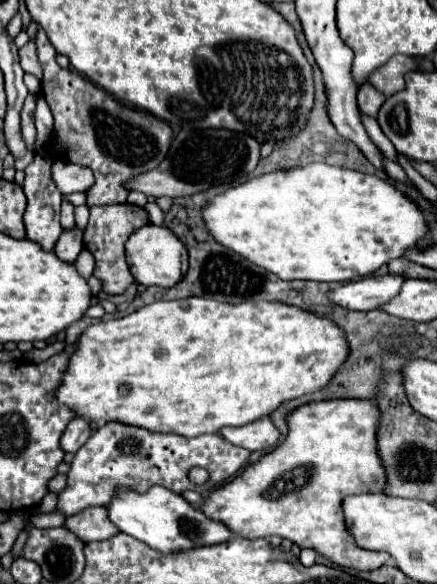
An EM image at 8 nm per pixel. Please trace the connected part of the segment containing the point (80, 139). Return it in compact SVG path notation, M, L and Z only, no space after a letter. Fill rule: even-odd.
M45 31L37 33L37 55L43 67L41 91L55 119L55 137L67 147L71 163L89 167L95 175L95 183L85 191L87 207L125 203L129 191L121 187L121 181L125 183L133 175L155 169L165 159L173 139L171 127L151 113L119 103L83 75L73 73L73 69L59 67Z

